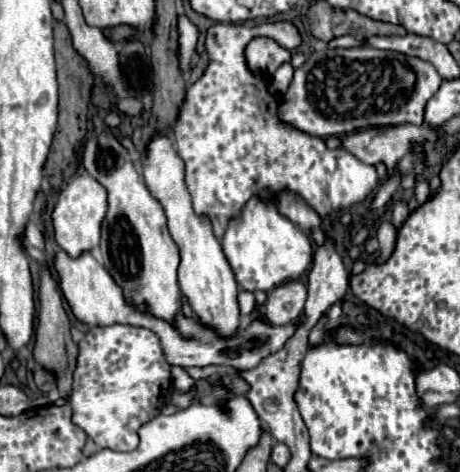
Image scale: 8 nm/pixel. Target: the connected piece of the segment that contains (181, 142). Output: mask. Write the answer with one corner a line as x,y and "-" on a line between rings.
289,21
263,23
253,29
245,25
215,23
213,27
209,27
205,39
209,67
199,81
187,87
179,117
175,119
175,125
171,129
177,153
185,161
185,183
191,193
195,213
207,215
211,219
213,233
217,239
223,237
229,219
239,217
243,205
251,199
251,195
273,199
275,193
291,189
293,193
299,193
307,201
307,205
311,205
311,209
325,217
333,211
341,211
349,205
365,201
367,195
377,187
377,171
373,165
365,165
345,149
327,149
321,137
311,137
279,121
279,101
267,91
267,81
259,75
253,75
245,65
243,49
257,35
271,37
285,49
295,49
301,43
295,25

